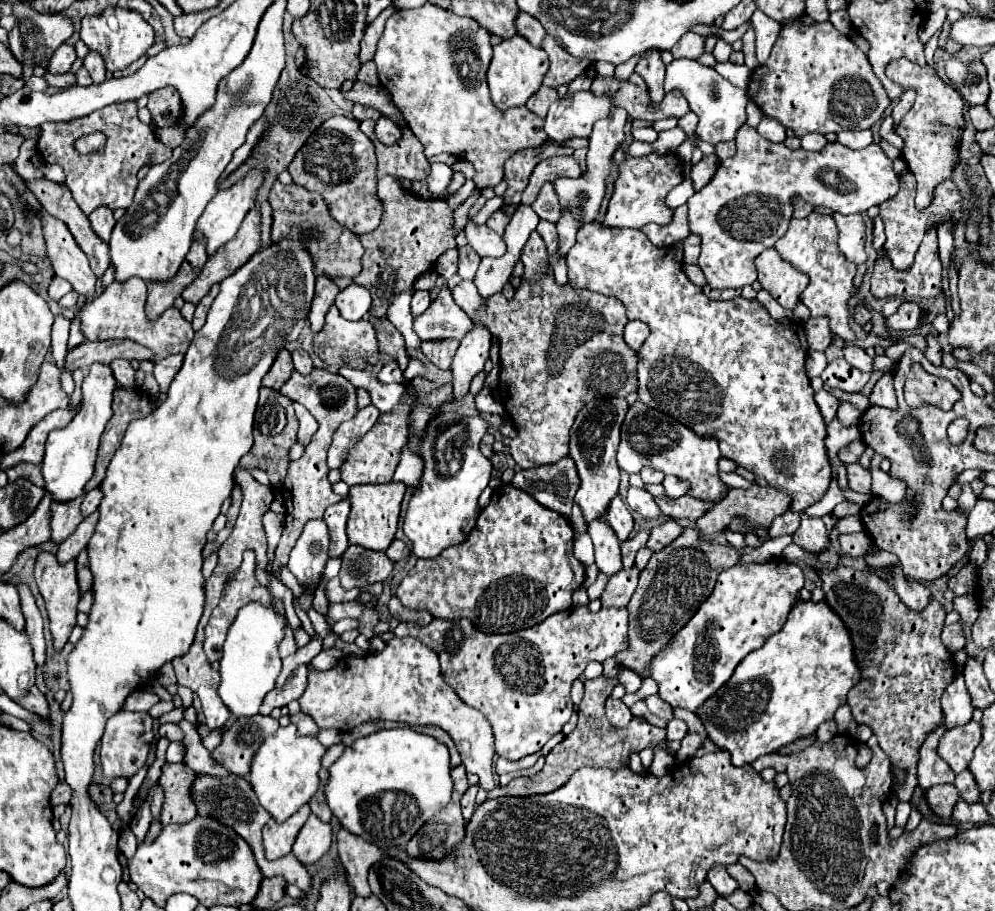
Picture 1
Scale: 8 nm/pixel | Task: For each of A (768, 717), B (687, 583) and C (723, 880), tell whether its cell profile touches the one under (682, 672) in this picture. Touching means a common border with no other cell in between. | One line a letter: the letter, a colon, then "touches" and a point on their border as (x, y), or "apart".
A: touches (744, 657)
B: touches (690, 617)
C: apart

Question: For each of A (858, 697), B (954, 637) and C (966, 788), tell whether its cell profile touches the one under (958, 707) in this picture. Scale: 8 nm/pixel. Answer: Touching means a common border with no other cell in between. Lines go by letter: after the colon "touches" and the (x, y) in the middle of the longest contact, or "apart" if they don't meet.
A: touches (942, 695)
B: apart
C: apart

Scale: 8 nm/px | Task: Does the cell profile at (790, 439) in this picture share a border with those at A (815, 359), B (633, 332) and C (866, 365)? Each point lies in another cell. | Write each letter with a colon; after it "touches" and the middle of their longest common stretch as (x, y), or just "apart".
A: touches (804, 366)
B: touches (647, 329)
C: apart

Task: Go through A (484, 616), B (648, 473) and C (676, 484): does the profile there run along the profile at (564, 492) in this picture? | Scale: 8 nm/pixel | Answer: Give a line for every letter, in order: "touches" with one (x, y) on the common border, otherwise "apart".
A: touches (539, 502)
B: apart
C: apart

